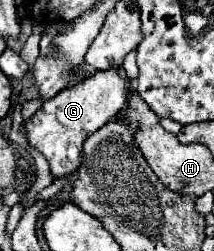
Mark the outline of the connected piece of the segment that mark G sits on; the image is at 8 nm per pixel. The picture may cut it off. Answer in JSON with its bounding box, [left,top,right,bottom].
[23,68,129,178]

